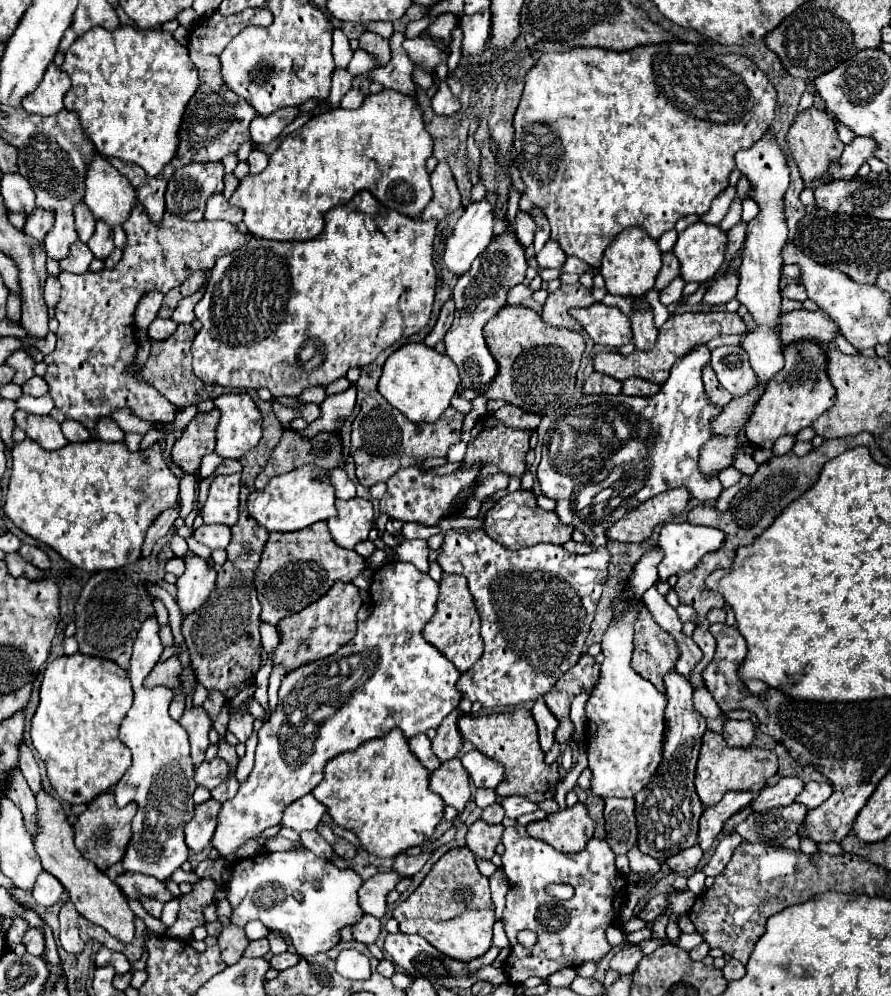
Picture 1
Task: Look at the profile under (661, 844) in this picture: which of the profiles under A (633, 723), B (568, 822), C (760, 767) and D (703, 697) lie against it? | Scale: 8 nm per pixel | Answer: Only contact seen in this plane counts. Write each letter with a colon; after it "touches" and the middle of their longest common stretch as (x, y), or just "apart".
A: touches (663, 745)
B: apart
C: touches (695, 771)
D: touches (695, 708)

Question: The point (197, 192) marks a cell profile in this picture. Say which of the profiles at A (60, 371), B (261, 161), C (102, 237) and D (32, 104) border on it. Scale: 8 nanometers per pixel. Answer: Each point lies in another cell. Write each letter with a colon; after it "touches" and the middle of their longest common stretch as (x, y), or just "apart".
A: touches (182, 218)
B: apart
C: apart
D: apart

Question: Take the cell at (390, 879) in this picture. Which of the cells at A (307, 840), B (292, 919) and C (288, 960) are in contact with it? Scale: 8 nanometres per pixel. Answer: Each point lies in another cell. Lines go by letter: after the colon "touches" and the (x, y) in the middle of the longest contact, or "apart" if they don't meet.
A: apart
B: touches (357, 898)
C: apart

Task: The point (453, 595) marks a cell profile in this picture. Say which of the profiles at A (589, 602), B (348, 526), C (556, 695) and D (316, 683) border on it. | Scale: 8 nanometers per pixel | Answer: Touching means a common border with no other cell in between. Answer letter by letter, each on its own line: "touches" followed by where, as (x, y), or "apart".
A: touches (477, 612)
B: apart
C: apart
D: touches (434, 644)

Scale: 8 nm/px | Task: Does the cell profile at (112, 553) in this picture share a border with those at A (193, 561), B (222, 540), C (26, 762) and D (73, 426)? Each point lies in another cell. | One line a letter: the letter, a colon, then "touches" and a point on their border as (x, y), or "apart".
A: apart
B: apart
C: apart
D: touches (79, 441)

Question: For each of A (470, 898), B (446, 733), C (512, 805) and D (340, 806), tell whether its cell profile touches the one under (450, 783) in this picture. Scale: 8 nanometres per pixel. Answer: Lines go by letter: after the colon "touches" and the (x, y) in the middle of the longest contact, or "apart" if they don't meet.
A: apart
B: touches (449, 759)
C: apart
D: touches (433, 791)

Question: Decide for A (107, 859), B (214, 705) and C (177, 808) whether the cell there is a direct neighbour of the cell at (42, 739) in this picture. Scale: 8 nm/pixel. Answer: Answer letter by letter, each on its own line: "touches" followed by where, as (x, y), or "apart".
A: touches (99, 795)
B: apart
C: touches (118, 731)

